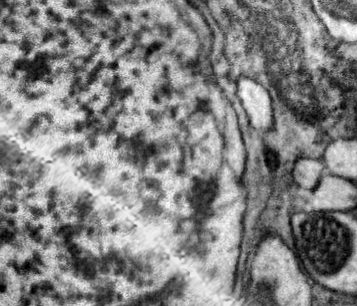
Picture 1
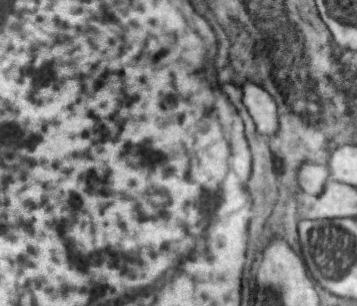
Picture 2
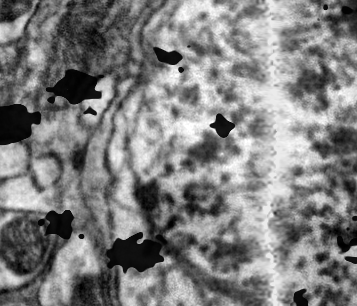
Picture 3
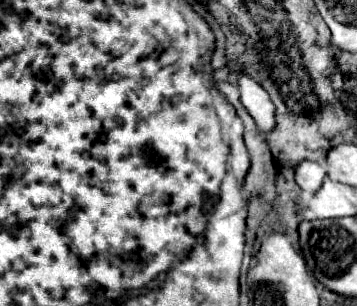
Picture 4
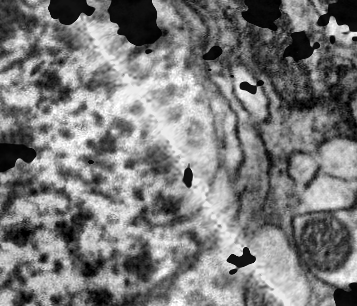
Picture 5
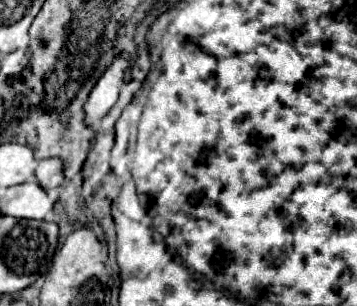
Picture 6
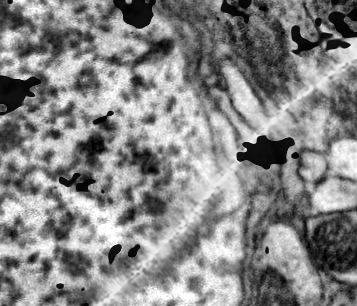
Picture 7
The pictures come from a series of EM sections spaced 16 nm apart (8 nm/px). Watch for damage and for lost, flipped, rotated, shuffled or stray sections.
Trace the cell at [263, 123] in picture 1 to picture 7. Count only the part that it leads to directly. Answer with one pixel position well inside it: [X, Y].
[245, 99]

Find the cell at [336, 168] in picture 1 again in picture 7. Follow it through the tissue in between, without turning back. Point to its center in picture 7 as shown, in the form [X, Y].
[353, 159]

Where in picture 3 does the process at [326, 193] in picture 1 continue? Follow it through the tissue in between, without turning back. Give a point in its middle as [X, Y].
[20, 193]

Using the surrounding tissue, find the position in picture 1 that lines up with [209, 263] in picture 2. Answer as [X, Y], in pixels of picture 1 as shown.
[200, 259]

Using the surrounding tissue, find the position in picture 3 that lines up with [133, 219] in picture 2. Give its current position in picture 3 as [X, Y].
[224, 212]

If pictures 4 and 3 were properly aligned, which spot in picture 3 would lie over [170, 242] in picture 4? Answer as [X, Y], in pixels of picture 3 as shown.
[186, 235]

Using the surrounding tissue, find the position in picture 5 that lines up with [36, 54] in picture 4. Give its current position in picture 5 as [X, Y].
[42, 61]

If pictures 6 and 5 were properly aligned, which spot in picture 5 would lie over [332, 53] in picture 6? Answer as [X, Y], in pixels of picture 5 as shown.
[30, 60]

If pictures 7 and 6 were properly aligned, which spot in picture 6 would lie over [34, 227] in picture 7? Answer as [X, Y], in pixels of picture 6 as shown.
[315, 221]

